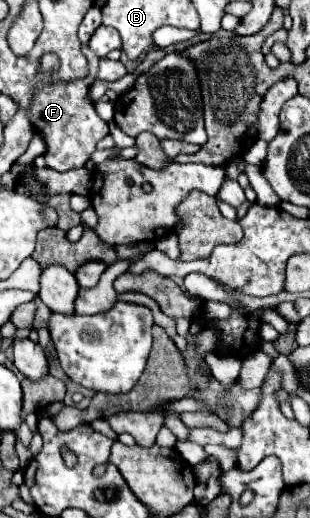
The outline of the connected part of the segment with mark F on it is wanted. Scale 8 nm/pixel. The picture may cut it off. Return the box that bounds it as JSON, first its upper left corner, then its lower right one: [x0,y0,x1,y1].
[28,45,108,171]

